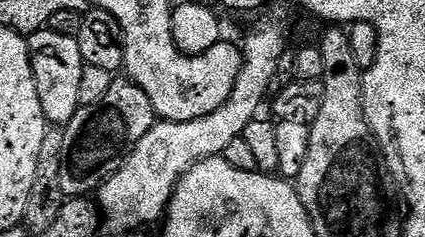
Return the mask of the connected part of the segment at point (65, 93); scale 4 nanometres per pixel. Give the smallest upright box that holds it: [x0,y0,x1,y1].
[27,30,85,128]

